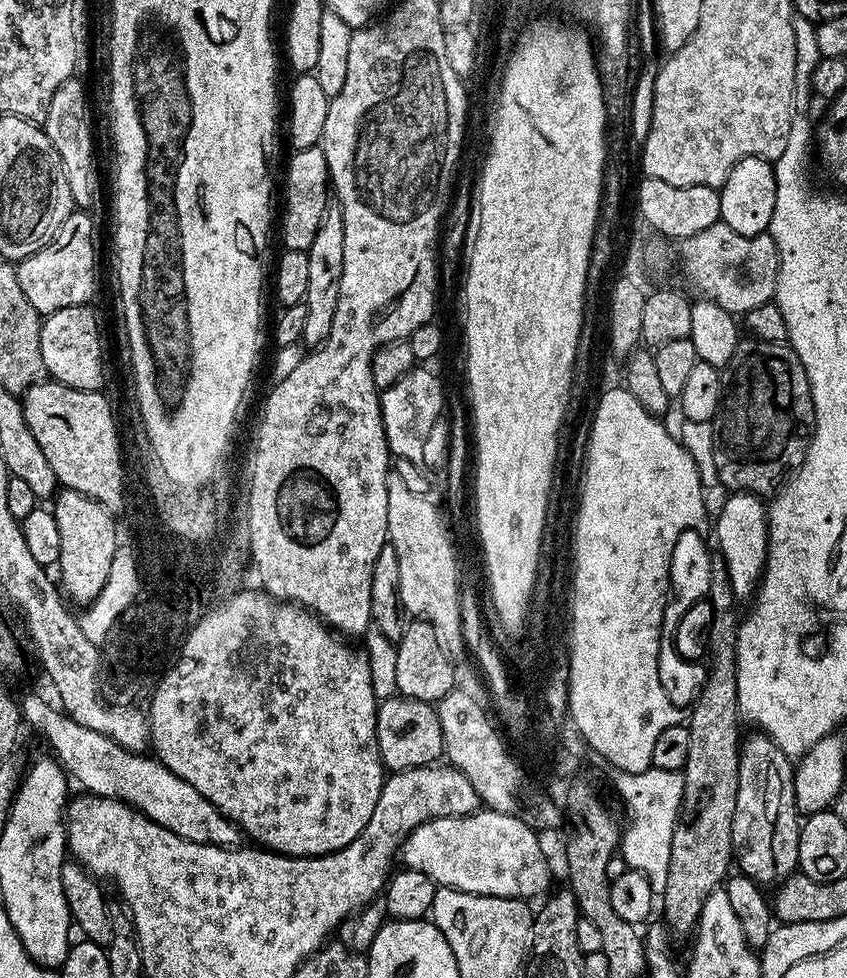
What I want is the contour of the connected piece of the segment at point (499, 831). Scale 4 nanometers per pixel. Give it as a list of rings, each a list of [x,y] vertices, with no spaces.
[[[477,810],[468,816],[435,816],[433,820],[417,826],[405,838],[402,849],[403,867],[426,874],[426,878],[430,878],[442,888],[453,888],[466,894],[514,898],[528,902],[531,901],[531,896],[543,897],[549,891],[548,883],[552,880],[548,860],[544,857],[544,848],[536,836],[539,836],[537,829],[532,828],[519,816],[491,810]]]

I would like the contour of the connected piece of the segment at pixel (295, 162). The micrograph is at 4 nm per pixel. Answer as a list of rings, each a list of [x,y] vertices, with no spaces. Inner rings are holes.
[[[323,147],[298,148],[288,160],[288,181],[284,184],[284,221],[279,221],[278,232],[289,252],[307,252],[322,218],[330,207],[330,181]]]

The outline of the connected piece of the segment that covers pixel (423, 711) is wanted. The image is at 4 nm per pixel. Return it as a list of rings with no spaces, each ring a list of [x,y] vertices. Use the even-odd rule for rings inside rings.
[[[399,694],[381,699],[376,709],[376,733],[380,757],[389,773],[427,768],[444,756],[442,722],[438,722],[436,709],[429,701]]]

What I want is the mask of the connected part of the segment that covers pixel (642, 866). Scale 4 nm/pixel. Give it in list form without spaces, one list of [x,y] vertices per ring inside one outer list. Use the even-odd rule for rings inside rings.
[[[647,768],[645,772],[617,771],[616,792],[624,799],[628,811],[628,825],[622,828],[619,859],[624,859],[629,869],[647,878],[653,893],[662,894],[668,885],[670,870],[670,846],[676,822],[680,818],[680,803],[684,793],[684,777],[679,771]]]

